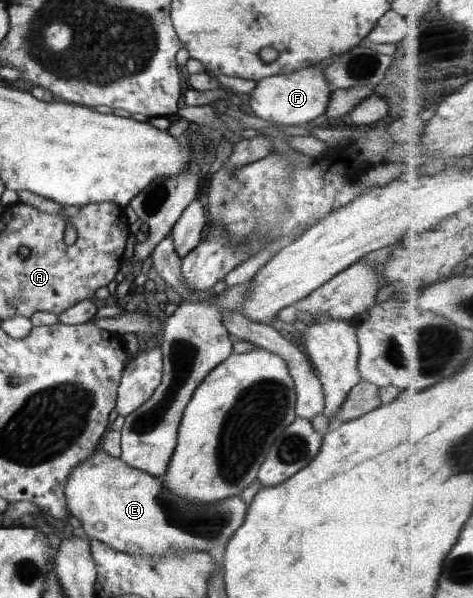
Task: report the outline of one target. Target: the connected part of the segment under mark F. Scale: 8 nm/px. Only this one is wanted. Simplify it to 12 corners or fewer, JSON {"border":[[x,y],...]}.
{"border":[[324,67],[260,79],[249,114],[285,126],[322,116]]}

